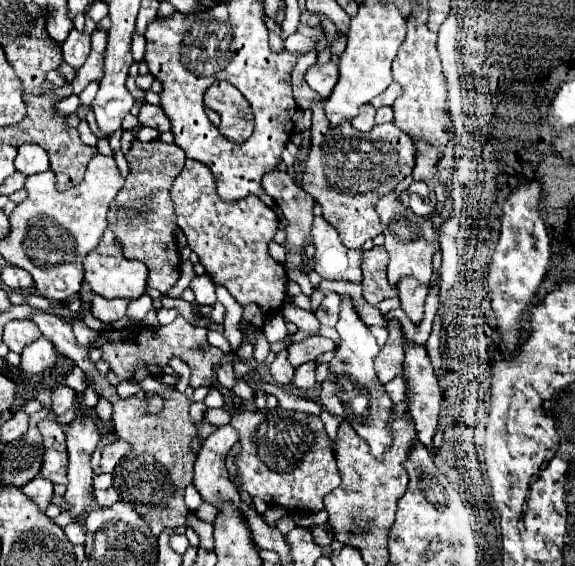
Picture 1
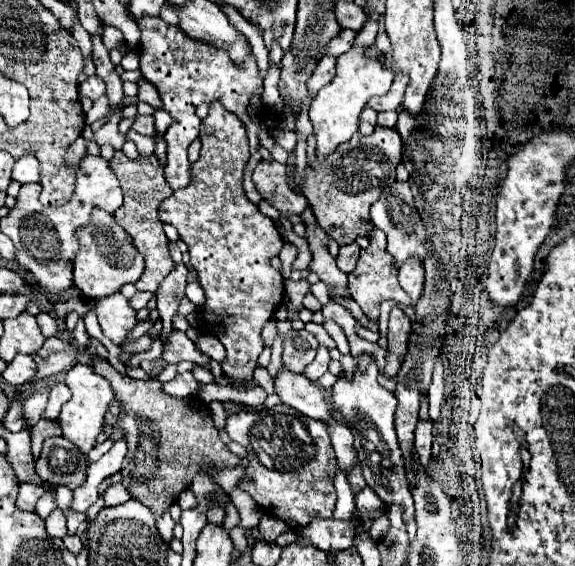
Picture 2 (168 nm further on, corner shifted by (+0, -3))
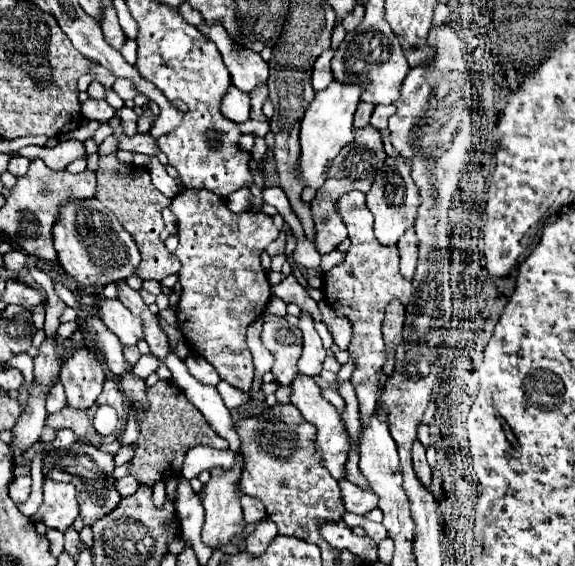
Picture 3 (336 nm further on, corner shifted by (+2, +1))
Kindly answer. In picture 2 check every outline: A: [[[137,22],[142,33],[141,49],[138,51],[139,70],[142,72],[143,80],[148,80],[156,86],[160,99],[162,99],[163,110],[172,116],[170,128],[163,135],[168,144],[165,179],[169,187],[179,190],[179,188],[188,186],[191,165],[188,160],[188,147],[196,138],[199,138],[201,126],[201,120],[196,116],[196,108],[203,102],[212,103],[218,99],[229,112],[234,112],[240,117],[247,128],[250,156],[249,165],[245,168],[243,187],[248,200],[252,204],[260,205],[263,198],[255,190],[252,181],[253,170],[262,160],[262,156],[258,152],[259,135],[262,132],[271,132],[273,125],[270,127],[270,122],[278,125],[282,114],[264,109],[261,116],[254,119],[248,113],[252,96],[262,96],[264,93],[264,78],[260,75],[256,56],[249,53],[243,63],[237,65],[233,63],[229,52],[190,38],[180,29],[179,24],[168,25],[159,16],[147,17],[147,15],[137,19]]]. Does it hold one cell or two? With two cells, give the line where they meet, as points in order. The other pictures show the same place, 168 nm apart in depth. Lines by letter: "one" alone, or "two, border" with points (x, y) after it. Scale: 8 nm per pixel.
A: one

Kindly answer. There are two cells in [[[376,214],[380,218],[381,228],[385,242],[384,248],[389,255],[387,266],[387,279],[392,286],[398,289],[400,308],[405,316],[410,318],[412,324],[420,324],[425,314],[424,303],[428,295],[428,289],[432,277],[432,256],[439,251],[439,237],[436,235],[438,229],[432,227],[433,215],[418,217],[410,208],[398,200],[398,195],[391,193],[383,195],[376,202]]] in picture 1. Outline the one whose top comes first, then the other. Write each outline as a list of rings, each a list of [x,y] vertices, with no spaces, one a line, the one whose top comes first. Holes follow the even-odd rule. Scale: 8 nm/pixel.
[[[391,193],[383,195],[376,202],[376,214],[380,218],[381,228],[385,242],[384,248],[389,255],[387,266],[387,279],[392,286],[395,286],[399,279],[404,276],[412,276],[423,285],[430,285],[432,277],[432,256],[439,251],[439,237],[436,235],[438,229],[432,227],[433,215],[418,217],[410,208],[398,200],[398,195]]]
[[[412,276],[400,278],[395,286],[399,292],[400,308],[405,316],[410,318],[412,324],[420,324],[425,314],[424,300],[428,295],[429,286],[421,284]]]

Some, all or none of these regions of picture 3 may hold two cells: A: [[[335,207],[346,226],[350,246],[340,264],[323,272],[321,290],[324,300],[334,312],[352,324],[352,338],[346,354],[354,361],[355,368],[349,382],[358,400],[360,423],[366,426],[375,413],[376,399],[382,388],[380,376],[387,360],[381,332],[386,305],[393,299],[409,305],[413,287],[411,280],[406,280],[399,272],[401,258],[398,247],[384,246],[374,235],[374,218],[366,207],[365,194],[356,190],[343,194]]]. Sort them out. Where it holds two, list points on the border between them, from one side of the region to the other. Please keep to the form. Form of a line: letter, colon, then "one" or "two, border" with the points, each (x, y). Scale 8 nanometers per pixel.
A: one

